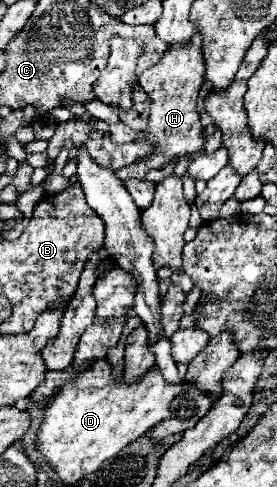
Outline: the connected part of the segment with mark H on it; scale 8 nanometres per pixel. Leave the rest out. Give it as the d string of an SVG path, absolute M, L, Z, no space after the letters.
M200 33L192 37L192 43L176 43L176 47L170 47L166 55L160 59L160 63L146 69L138 83L146 95L152 99L152 111L150 111L150 135L144 139L154 145L154 153L148 159L136 161L130 167L118 169L116 177L120 181L126 179L144 179L150 169L160 169L162 165L176 161L180 157L196 157L202 155L202 147L206 143L204 125L200 123L198 115L198 93L204 83L204 55L200 51Z

